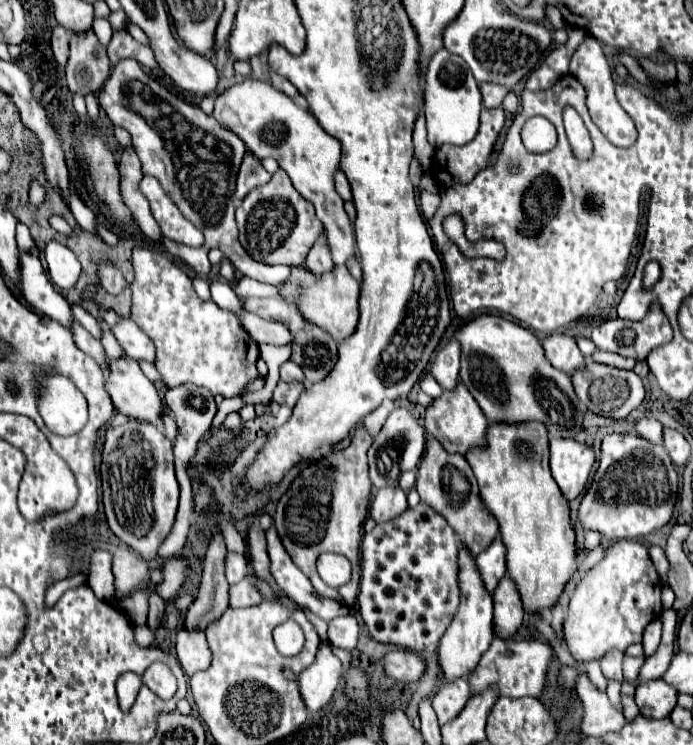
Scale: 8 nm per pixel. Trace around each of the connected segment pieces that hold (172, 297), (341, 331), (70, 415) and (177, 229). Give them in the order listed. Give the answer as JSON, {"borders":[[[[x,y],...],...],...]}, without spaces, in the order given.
{"borders":[[[[134,247],[132,321],[156,345],[156,369],[168,387],[194,383],[212,391],[212,395],[242,397],[242,389],[258,377],[258,345],[244,335],[244,327],[232,311],[216,307],[214,301],[202,301],[192,287],[190,277],[176,267],[164,253]]],[[[346,265],[334,267],[334,271],[330,271],[328,275],[320,275],[320,279],[316,279],[316,275],[308,275],[308,269],[294,267],[290,279],[282,285],[282,297],[292,299],[310,325],[322,327],[338,343],[344,341],[348,335],[352,335],[356,331],[356,325],[358,325],[358,295],[360,295],[360,285],[350,275]]],[[[46,373],[38,379],[38,385],[40,385],[40,395],[42,395],[38,401],[38,411],[46,427],[60,435],[78,433],[86,425],[88,415],[86,415],[86,399],[72,383],[72,379],[68,379],[66,375],[58,375],[58,373]]],[[[144,175],[142,181],[138,183],[138,189],[142,191],[142,195],[146,195],[146,199],[150,201],[150,209],[154,219],[158,221],[162,233],[172,239],[172,241],[180,241],[184,245],[190,247],[200,247],[204,243],[204,235],[198,227],[194,227],[174,205],[174,201],[166,195],[166,191],[162,189],[162,185],[158,183],[156,177],[152,175]]]]}

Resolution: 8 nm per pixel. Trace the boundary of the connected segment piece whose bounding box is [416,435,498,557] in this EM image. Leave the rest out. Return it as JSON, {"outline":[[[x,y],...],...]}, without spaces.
{"outline":[[[428,435],[424,457],[418,465],[416,473],[416,491],[422,499],[422,503],[430,505],[438,515],[442,515],[448,525],[456,531],[458,541],[476,557],[482,553],[498,535],[496,519],[492,519],[492,513],[488,507],[484,507],[480,495],[478,495],[478,483],[476,477],[468,465],[468,461],[462,455],[448,455],[440,443]]]}

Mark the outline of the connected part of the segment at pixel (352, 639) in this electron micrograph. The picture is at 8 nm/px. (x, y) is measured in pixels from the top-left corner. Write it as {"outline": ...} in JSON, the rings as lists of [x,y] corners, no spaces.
{"outline":[[[346,615],[346,617],[336,617],[328,623],[328,639],[332,645],[342,647],[352,651],[358,643],[358,635],[360,635],[360,625],[356,621],[356,617]]]}

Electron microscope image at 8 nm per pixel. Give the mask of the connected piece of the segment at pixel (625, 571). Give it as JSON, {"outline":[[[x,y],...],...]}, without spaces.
{"outline":[[[616,541],[606,549],[606,557],[584,573],[574,589],[564,621],[564,641],[570,653],[586,663],[600,659],[608,651],[626,651],[632,643],[642,643],[644,627],[662,613],[662,581],[652,567],[648,547],[640,541]]]}

